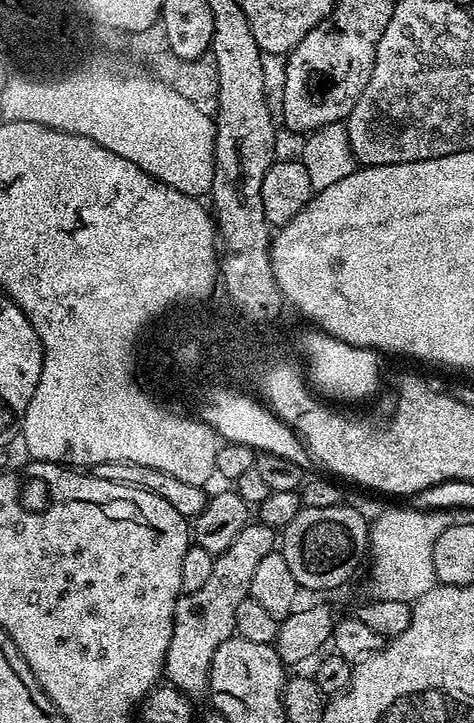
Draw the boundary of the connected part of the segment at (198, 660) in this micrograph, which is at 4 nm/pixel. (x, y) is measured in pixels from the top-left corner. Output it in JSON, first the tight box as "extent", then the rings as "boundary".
{"extent":[163,522,277,698],"boundary":[[[259,522],[248,523],[230,547],[216,557],[210,579],[199,590],[181,595],[176,601],[174,630],[166,650],[163,670],[171,687],[179,688],[189,698],[196,698],[199,692],[208,692],[208,675],[210,662],[214,662],[214,650],[218,650],[222,642],[233,639],[238,606],[249,599],[248,587],[250,578],[254,578],[254,569],[261,564],[262,558],[266,558],[266,554],[274,551],[277,544],[277,529]]]}

